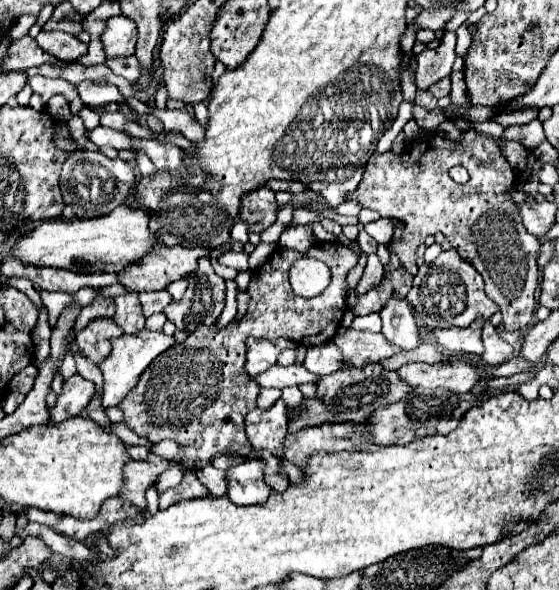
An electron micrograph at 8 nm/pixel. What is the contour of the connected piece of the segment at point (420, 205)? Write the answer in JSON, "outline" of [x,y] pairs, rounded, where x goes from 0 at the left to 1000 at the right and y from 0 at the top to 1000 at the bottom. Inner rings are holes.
{"outline":[[[844,219],[830,224],[826,242],[809,242],[787,225],[755,225],[751,239],[730,246],[719,263],[694,256],[680,266],[665,266],[626,337],[655,354],[676,358],[683,368],[723,378],[719,402],[701,408],[694,422],[712,432],[716,449],[733,466],[748,459],[744,422],[766,398],[791,395],[823,436],[841,442],[866,469],[869,500],[891,514],[902,558],[927,561],[945,554],[959,524],[955,497],[966,469],[959,439],[966,432],[966,412],[937,388],[927,354],[912,341],[923,293],[898,266],[894,242],[898,239],[877,232],[859,232]],[[812,280],[837,286],[837,310],[819,314],[801,300]]]}

